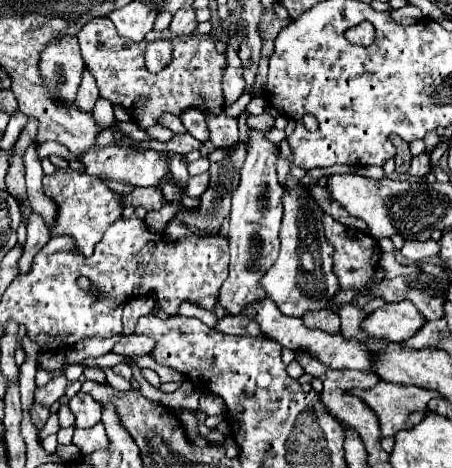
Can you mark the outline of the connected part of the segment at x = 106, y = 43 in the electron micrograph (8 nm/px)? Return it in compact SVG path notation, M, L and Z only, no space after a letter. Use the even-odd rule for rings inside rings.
M97 17L79 31L79 45L83 61L97 81L99 95L113 105L125 107L141 129L155 125L165 111L179 115L189 107L203 109L203 105L209 109L223 109L221 73L225 67L225 55L217 53L211 35L177 37L165 29L161 33L151 31L141 43L133 43L125 37L119 37L109 17ZM159 37L173 43L173 59L159 73L151 73L145 67L143 53L147 43Z

